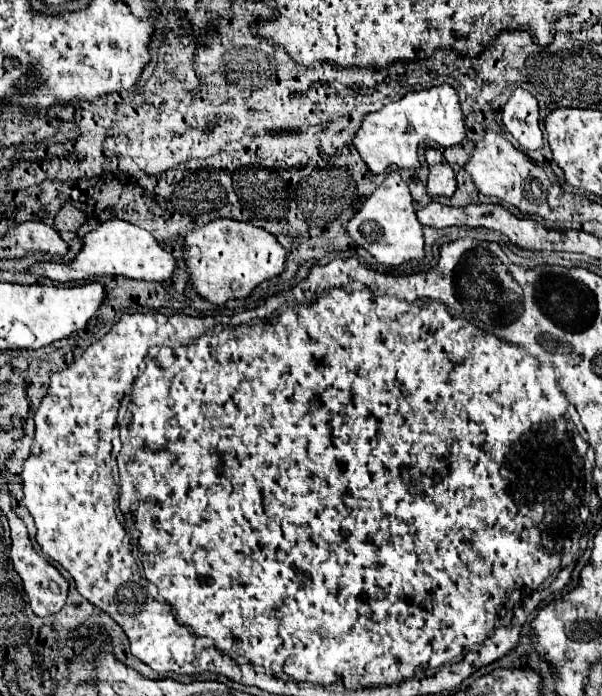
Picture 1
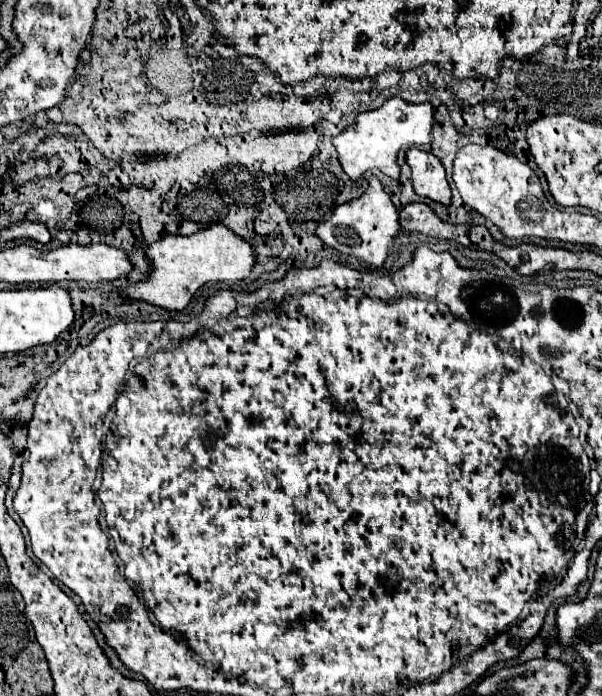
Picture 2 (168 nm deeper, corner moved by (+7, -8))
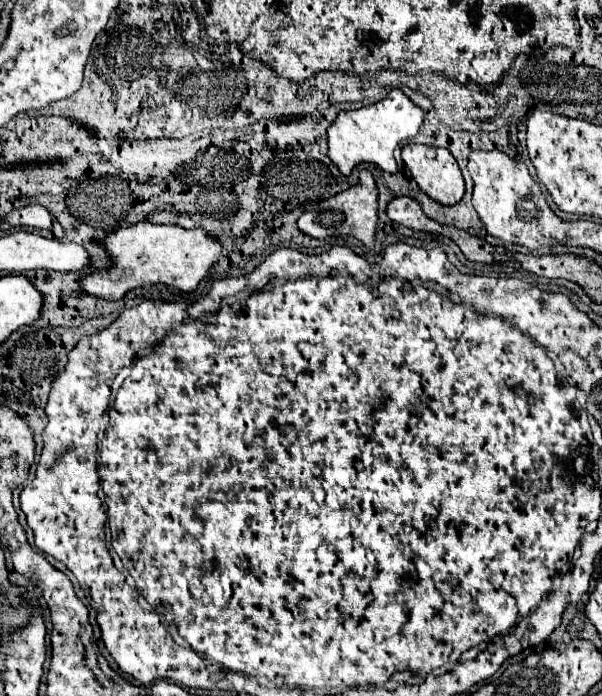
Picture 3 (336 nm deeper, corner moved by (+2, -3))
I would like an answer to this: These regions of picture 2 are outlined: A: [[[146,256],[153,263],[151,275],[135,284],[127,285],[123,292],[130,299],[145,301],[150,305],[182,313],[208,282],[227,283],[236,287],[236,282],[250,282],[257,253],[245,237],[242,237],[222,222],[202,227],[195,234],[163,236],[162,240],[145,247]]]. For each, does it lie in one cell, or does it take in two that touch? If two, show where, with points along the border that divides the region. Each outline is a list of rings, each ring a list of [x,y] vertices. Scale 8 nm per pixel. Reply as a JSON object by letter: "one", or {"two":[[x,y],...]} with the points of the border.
{"A":"one"}

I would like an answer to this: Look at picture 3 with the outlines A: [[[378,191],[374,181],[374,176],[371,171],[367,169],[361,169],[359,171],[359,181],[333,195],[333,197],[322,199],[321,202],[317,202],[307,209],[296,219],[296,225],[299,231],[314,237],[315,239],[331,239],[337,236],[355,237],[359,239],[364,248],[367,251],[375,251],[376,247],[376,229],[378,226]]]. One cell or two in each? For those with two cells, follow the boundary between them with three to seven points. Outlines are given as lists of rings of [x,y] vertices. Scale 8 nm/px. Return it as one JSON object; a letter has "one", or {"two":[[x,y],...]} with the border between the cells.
{"A":"one"}

